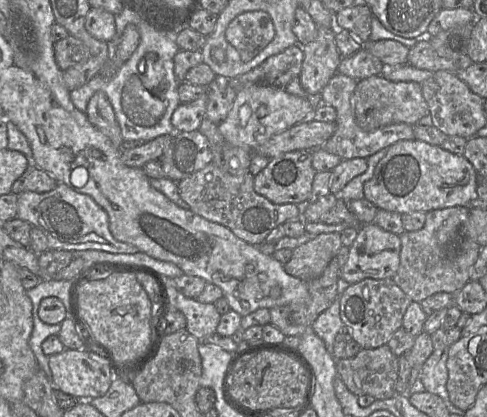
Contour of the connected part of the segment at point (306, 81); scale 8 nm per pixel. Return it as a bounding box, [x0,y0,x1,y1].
[300,27,342,95]

